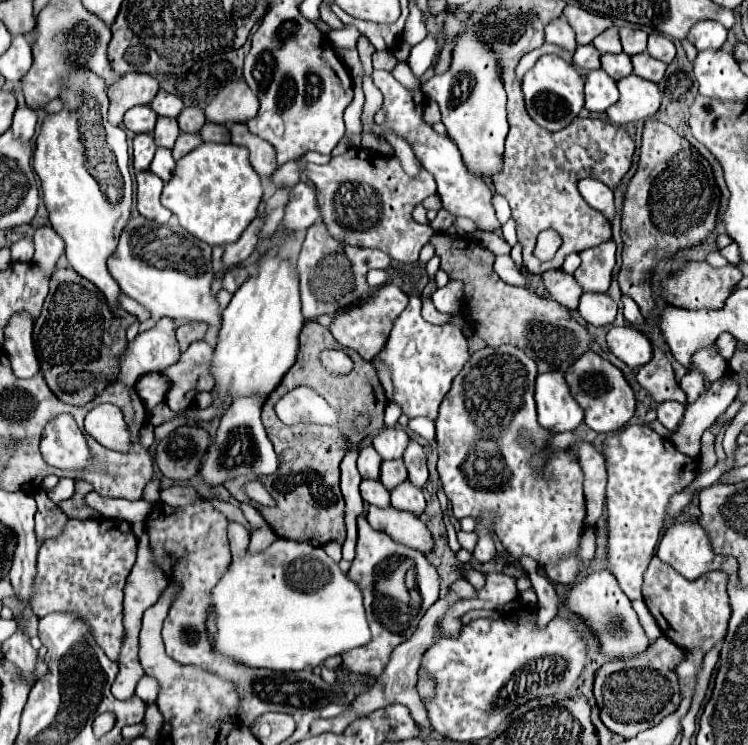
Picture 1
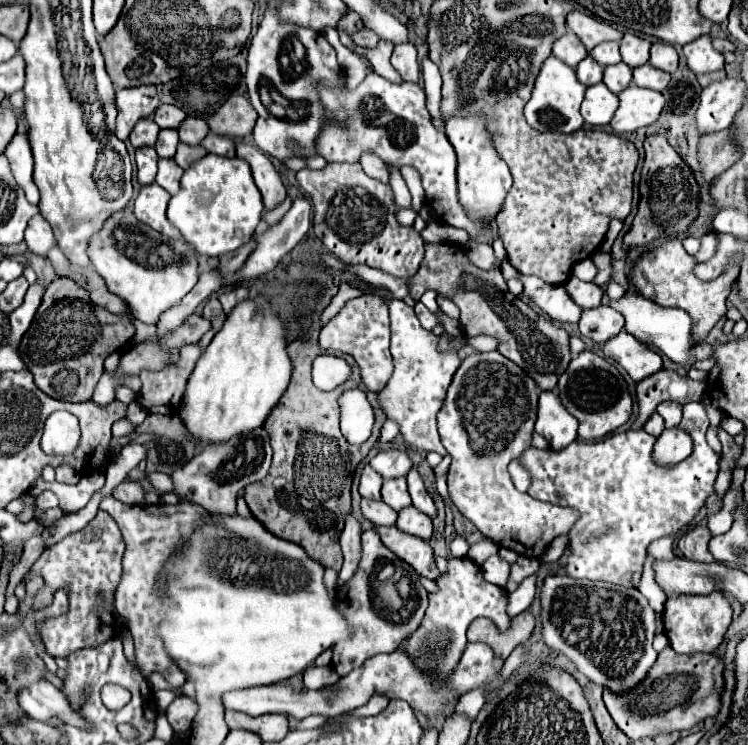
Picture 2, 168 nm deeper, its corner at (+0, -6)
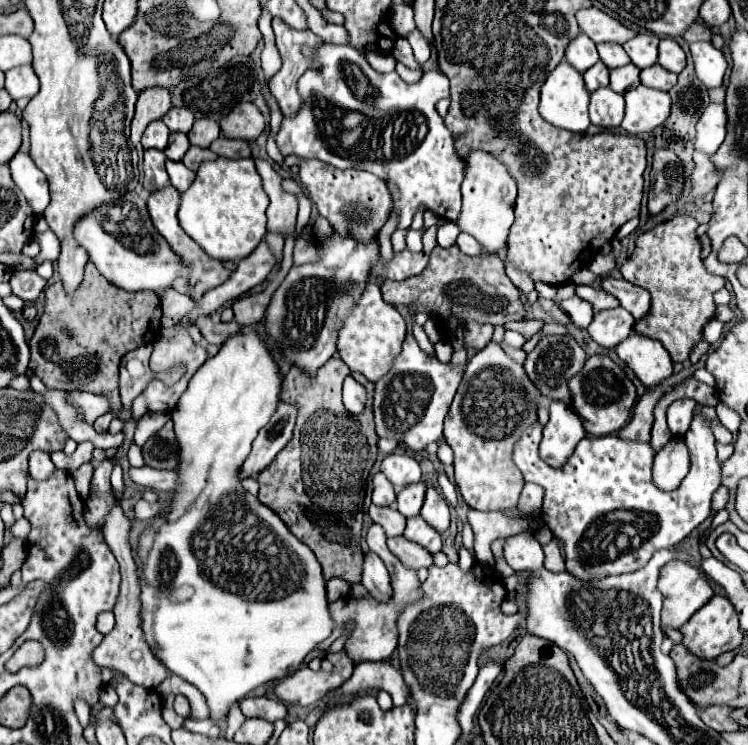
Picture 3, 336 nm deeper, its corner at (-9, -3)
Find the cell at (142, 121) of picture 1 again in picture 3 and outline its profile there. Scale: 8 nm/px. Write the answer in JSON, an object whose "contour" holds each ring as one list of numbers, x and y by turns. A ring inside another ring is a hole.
{"contour":[[153,121,153,123,149,123,149,127,145,129,143,139,141,139,143,149,165,149,165,147,167,147,169,133,171,133,171,131,167,131,167,127,165,127,163,121]]}

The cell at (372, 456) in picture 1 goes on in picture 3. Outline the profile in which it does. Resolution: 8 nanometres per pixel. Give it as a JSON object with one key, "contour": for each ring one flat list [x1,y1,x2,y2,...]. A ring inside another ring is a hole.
{"contour":[[377,473,373,477,373,505,379,505,379,507,391,507,395,503,395,489,393,485,385,479,383,473]]}

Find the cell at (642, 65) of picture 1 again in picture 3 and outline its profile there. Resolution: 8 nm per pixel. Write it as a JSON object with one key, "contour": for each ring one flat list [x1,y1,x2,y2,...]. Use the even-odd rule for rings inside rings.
{"contour":[[651,65,651,67,641,71,641,83,651,87,651,89,669,91,671,87,675,87,677,75,671,71,665,71,661,65]]}

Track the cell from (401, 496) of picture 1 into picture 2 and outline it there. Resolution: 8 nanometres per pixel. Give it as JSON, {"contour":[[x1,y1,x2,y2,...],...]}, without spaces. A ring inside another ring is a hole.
{"contour":[[406,506,404,510,398,512,396,526,400,530,404,530,406,534,414,534,424,540,430,540,430,536,432,536,432,518,424,512,416,510,414,506]]}

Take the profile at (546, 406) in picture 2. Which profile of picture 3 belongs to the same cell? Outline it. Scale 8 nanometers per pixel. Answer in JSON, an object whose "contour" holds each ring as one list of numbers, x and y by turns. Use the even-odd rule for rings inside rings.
{"contour":[[551,403,549,421,543,427,543,439,539,443,541,459,559,469,573,455,575,445,585,437,579,415,567,403]]}

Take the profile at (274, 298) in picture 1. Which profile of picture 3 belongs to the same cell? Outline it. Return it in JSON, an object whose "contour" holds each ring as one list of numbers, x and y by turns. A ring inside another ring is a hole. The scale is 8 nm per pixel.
{"contour":[[243,329,239,335,231,337,227,343,223,343,223,347,219,349,219,353,211,359,205,361,205,365,193,375,193,379,189,381,189,387,185,389,185,393,181,395,175,411,171,411,171,419,175,423,173,431,179,443,179,467,177,467,177,483,179,487,175,487,173,497,171,497,171,505,165,511,165,525,161,525,155,533,155,541,153,547,149,551,147,563,143,565,141,571,141,629,143,629,143,637,149,643,153,655,159,659,159,663,163,663,171,673,179,675,181,679,185,679,187,683,195,685,207,699,207,705,211,709,211,719,221,727,223,725,223,717,229,713,231,705,243,697,249,695,249,691,269,683,269,681,279,681,283,677,287,677,287,671,295,671,301,667,305,655,309,651,313,651,321,641,325,641,335,623,331,621,331,615,327,611,327,595,325,595,325,579,321,575,321,567,317,557,311,553,309,547,305,547,305,543,301,543,289,529,287,525,269,509,265,507,255,495,247,493,239,481,239,471,243,461,247,459,249,451,251,451,251,443,257,437,259,429,265,427,271,419,271,415,275,413,277,401,279,401,279,393,281,393,281,375,279,375,279,367,273,361,271,353,267,351,267,347,263,345,263,341,251,331,251,329],[163,571,167,571,169,581,163,579],[181,587,191,587,191,595,187,599,179,599,177,589]]}

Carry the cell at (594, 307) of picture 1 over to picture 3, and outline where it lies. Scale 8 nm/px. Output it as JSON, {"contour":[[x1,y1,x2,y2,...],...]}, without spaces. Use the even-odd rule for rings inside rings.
{"contour":[[617,307,617,309,595,313,587,331,593,337,593,341,597,341,601,347,613,349,631,335,633,325,635,325,635,319,629,315,629,311,625,311,623,307]]}

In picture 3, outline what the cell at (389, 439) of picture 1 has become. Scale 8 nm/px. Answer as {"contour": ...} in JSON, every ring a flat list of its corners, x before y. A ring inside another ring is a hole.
{"contour":[[405,453,387,455,381,463,381,473,393,483,395,491,401,491,403,487,407,487,411,483,421,481,419,463,413,457,405,455]]}

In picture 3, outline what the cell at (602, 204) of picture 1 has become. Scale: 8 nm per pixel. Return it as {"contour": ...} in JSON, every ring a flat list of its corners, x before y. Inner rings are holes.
{"contour":[[577,285,575,291,577,291,577,295,579,295,581,299,589,301,595,311,619,307,619,299,615,299,615,297,609,295,609,293,605,293,603,289,591,289,589,285]]}

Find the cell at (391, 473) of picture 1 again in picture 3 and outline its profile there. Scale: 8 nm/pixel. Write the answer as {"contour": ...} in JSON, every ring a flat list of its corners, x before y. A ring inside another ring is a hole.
{"contour":[[415,483,397,493,397,509,405,517,417,517,425,499,425,483]]}

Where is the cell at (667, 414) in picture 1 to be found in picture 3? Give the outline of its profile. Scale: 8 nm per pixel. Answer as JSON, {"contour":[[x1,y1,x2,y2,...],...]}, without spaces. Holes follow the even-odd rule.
{"contour":[[677,399,669,405,667,409,667,425,669,425,669,431,675,435,675,437,681,437,687,433,689,425,691,425,691,419,693,419,693,411,695,411,695,401,693,399]]}

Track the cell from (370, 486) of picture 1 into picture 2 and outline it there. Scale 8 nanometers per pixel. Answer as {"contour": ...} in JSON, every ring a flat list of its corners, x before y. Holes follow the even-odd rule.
{"contour":[[362,498,362,514,376,526,392,526,396,522,396,512,384,500]]}

